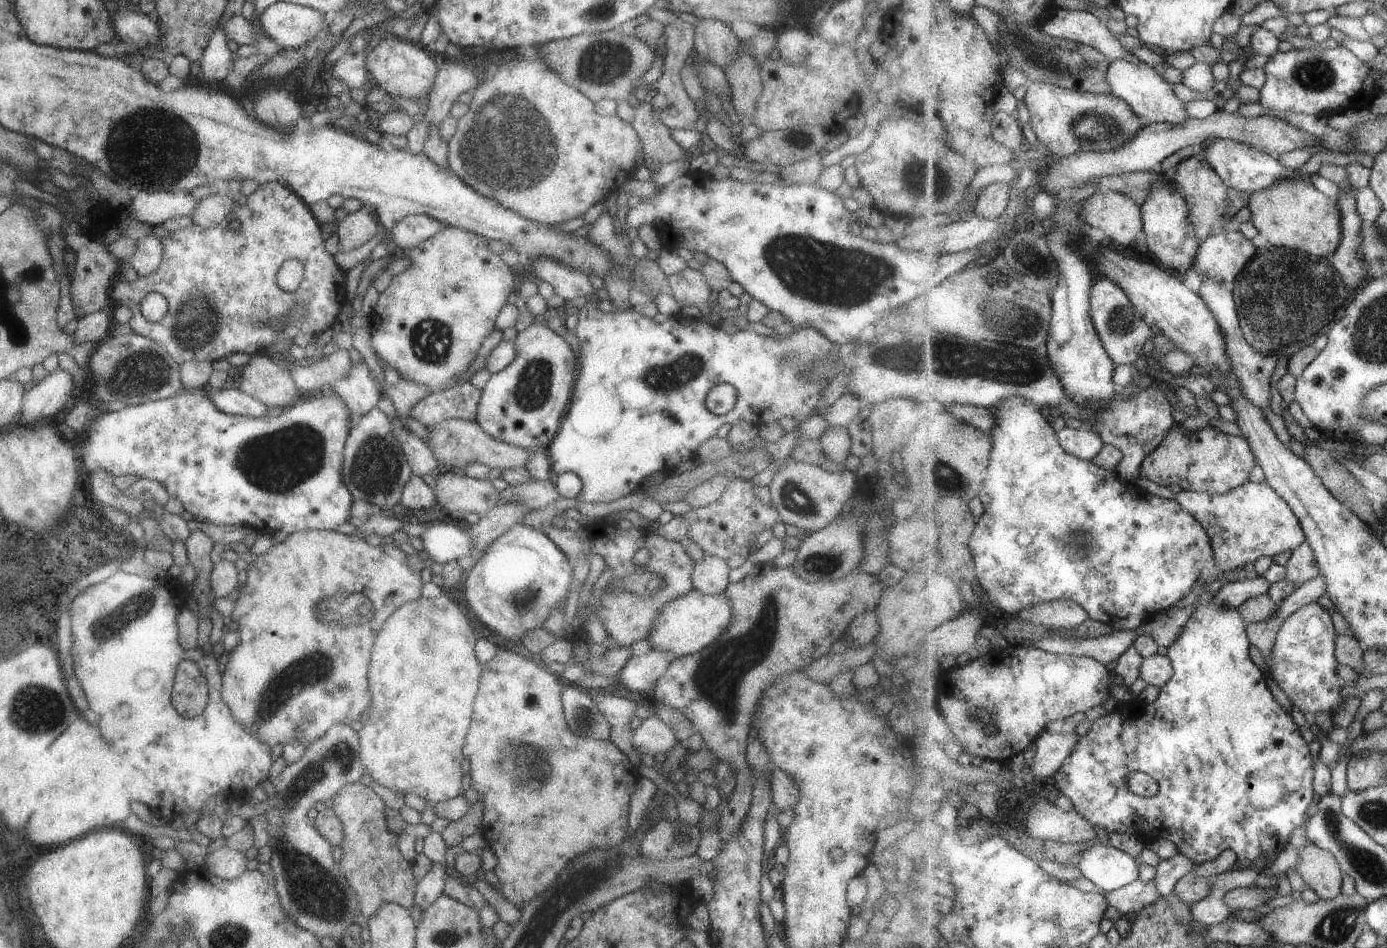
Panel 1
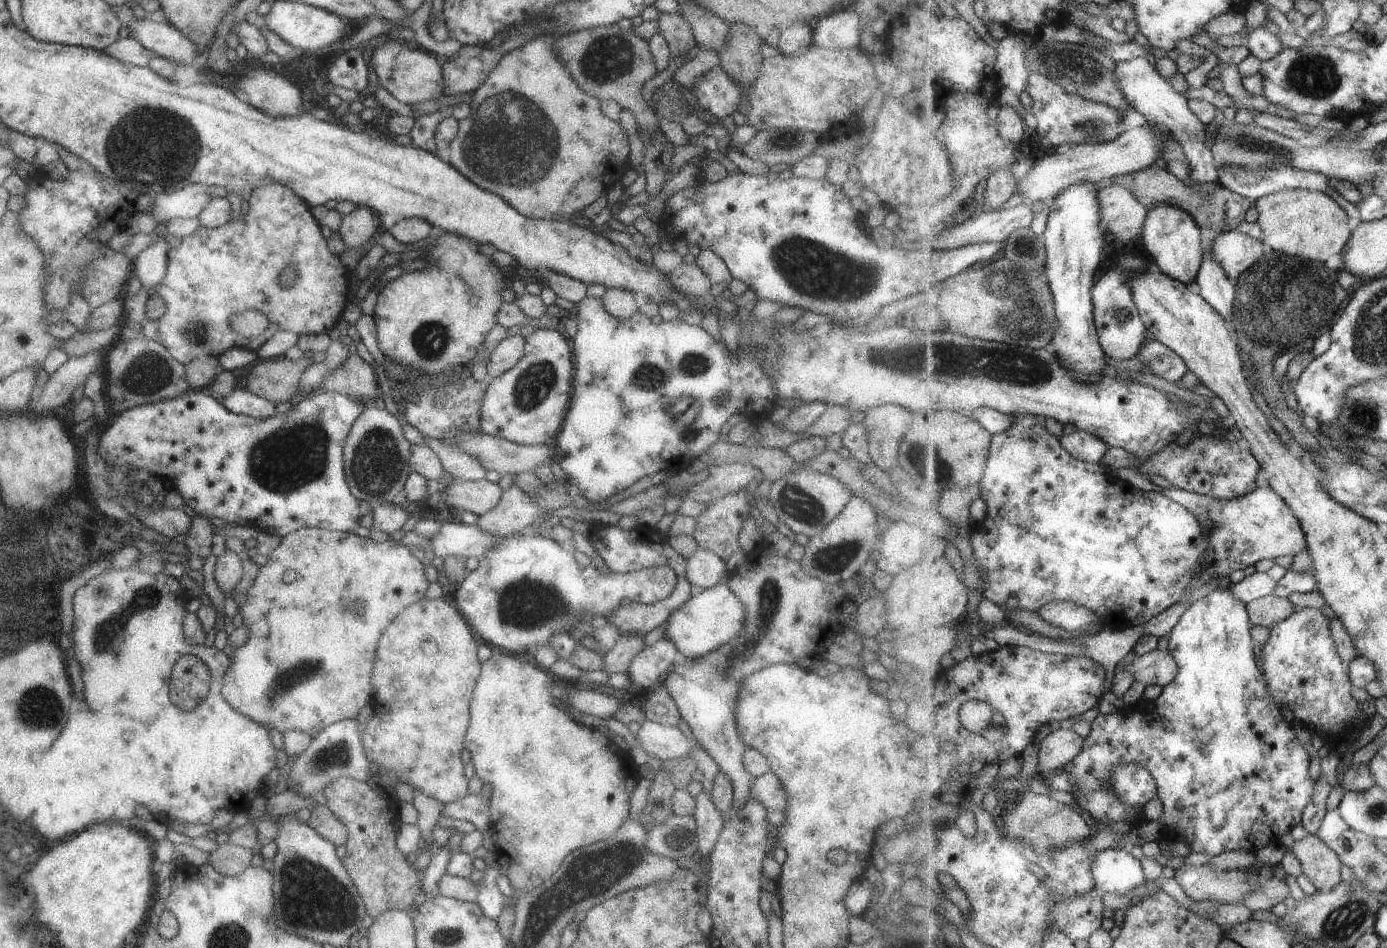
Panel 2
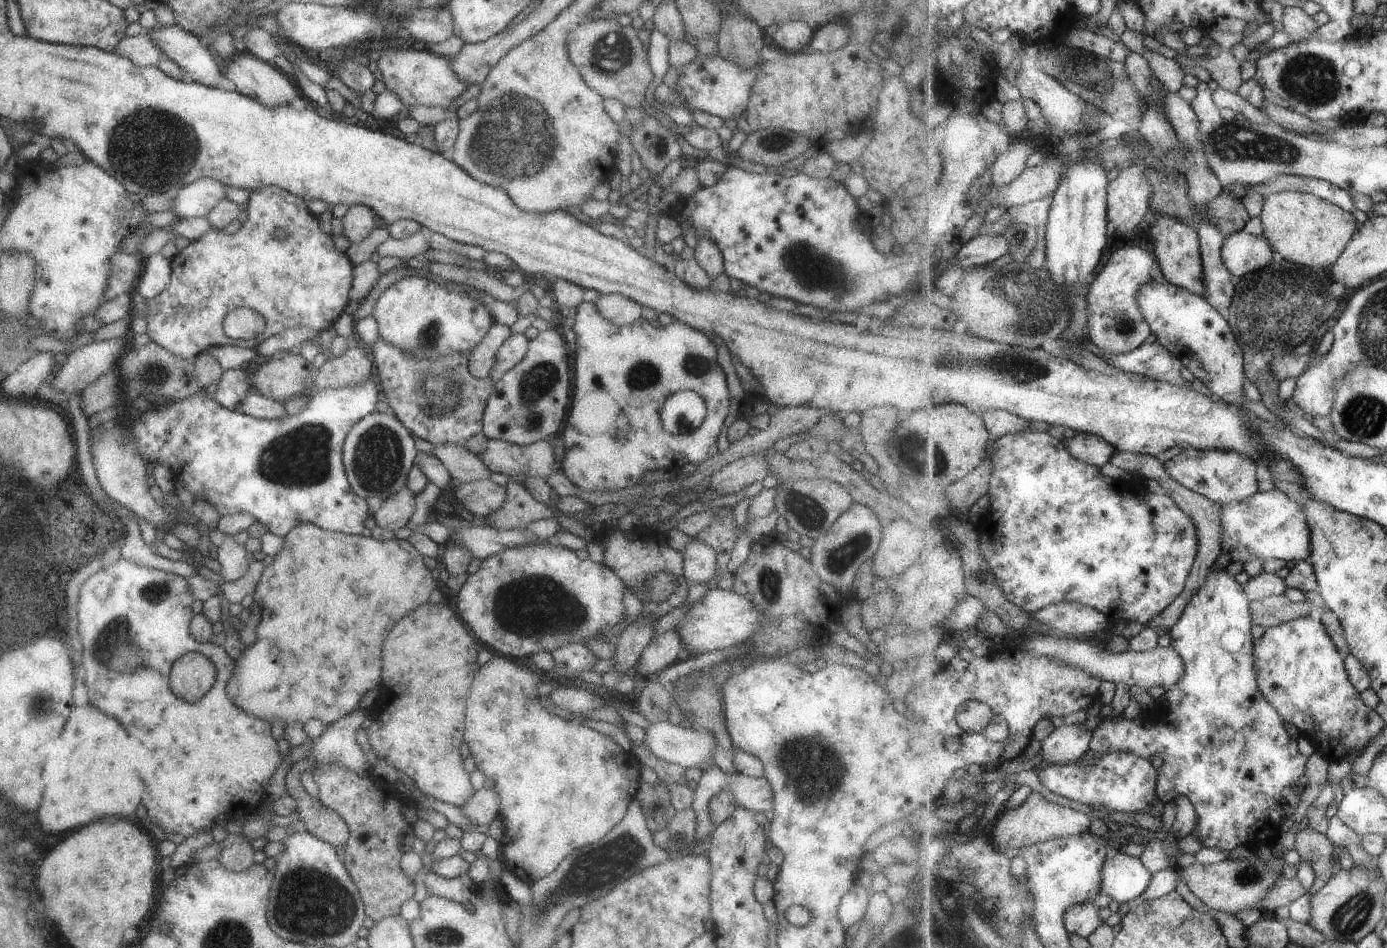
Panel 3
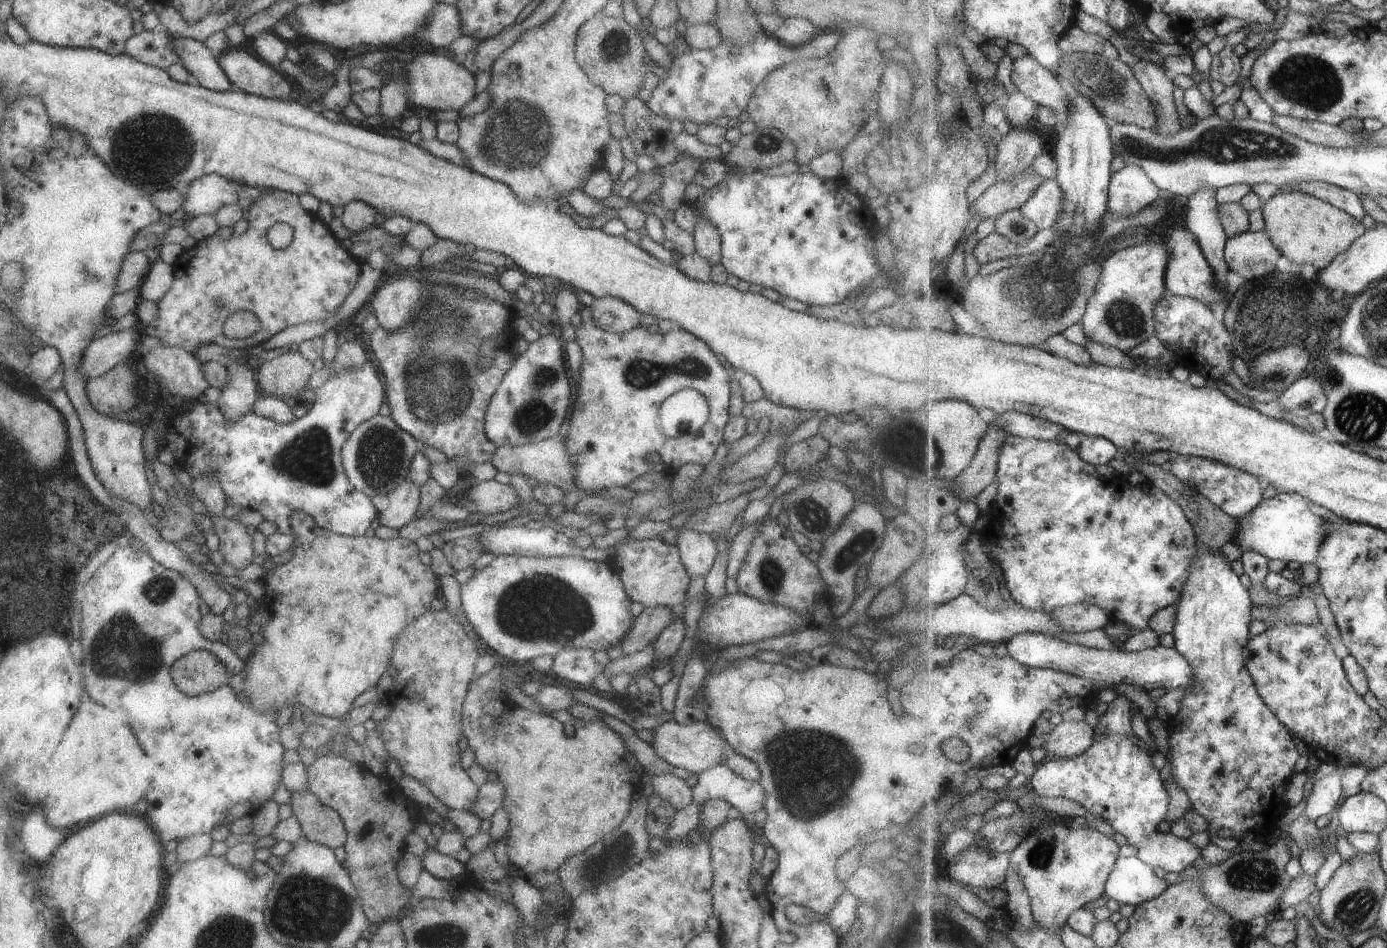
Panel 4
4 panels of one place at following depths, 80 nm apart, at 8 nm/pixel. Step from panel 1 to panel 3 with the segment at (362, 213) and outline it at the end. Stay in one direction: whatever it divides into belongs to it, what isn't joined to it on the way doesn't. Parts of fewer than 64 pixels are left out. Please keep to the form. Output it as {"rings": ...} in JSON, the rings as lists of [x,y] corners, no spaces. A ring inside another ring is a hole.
{"rings":[[[351,204],[340,220],[343,236],[350,244],[363,240],[379,224],[374,212],[361,204]]]}

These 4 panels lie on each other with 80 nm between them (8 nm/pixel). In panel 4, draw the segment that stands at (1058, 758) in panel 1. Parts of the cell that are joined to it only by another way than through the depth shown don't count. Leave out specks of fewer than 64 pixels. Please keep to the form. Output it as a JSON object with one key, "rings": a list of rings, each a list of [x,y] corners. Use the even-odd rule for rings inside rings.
{"rings":[[[1083,721],[1062,722],[1045,737],[1042,747],[1049,757],[1075,758],[1087,752],[1095,742],[1095,731]]]}

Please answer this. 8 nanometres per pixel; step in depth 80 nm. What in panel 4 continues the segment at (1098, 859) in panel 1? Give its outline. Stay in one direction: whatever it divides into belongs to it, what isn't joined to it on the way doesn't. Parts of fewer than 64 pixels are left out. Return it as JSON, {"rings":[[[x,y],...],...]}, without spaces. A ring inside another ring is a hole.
{"rings":[[[1135,854],[1118,858],[1113,872],[1109,874],[1106,895],[1122,905],[1137,908],[1153,898],[1159,898],[1169,886],[1167,880],[1160,878],[1156,870]]]}

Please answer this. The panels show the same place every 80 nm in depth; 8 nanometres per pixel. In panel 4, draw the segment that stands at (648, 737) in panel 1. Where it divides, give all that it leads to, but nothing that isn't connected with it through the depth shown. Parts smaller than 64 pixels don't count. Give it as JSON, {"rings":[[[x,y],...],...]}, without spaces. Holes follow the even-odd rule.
{"rings":[[[673,719],[659,724],[652,729],[653,738],[650,746],[661,760],[675,768],[699,775],[701,772],[723,763],[723,746],[725,741],[721,734],[706,721],[679,724]]]}

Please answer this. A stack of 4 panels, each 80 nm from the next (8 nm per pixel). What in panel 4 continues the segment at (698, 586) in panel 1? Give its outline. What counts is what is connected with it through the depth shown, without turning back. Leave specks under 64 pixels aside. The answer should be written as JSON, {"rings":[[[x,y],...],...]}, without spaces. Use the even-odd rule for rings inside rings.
{"rings":[[[679,528],[673,546],[677,548],[679,559],[687,575],[703,576],[709,572],[717,556],[717,546],[712,536],[687,528]]]}

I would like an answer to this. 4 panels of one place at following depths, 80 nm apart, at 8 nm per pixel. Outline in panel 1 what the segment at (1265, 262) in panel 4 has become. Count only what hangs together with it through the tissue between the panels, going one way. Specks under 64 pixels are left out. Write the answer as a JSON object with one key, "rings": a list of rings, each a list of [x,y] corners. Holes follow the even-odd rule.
{"rings":[[[1236,229],[1211,236],[1201,243],[1197,252],[1195,271],[1221,282],[1232,282],[1257,252],[1253,240],[1249,240]]]}

